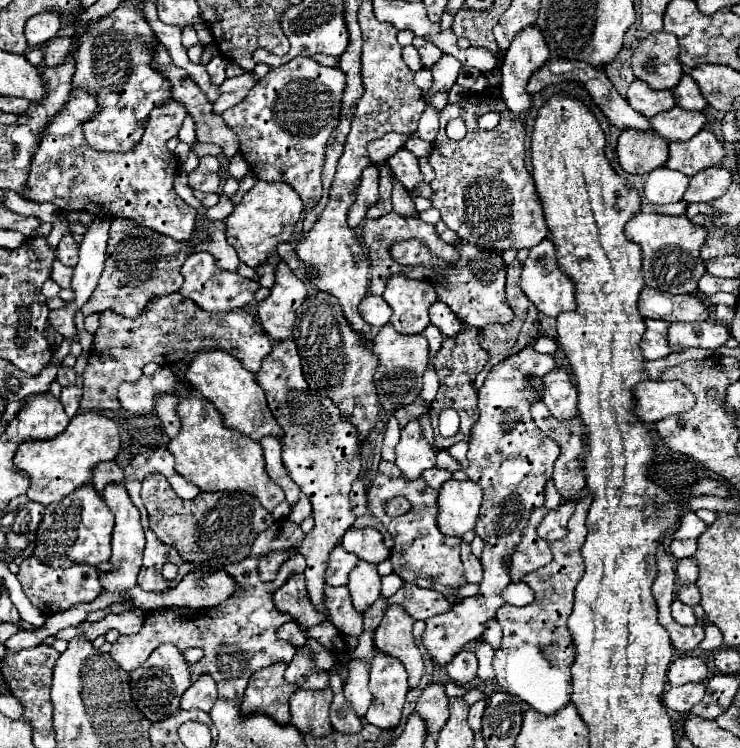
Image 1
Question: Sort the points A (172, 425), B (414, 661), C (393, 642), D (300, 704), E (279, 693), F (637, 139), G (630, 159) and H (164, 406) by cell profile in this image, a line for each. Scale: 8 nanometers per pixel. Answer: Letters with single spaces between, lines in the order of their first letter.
A H
B C
D
E
F G

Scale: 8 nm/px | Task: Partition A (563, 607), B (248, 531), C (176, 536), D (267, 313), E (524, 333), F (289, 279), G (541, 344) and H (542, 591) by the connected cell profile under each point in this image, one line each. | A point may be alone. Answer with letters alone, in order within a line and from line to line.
A H
B C
D F
E
G

